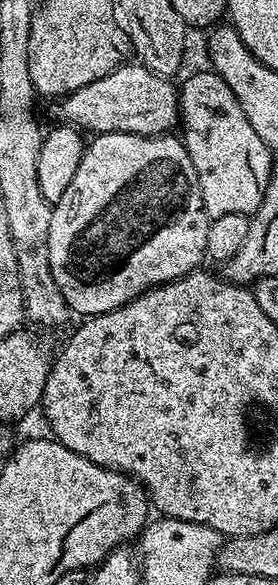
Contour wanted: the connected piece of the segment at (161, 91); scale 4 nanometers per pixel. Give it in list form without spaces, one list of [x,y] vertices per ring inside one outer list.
[[[125,64],[78,92],[64,95],[59,103],[60,114],[69,126],[98,134],[141,134],[154,136],[177,129],[180,121],[180,95],[169,79],[139,64]]]

